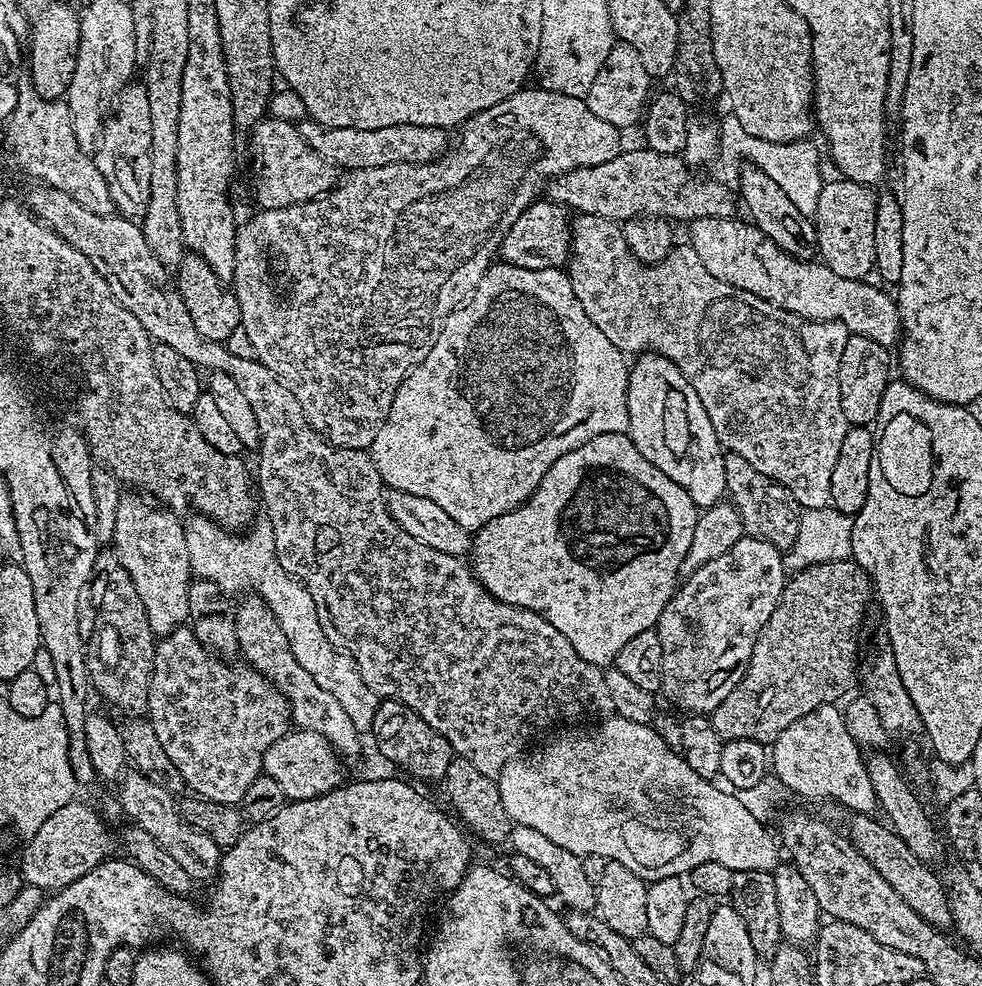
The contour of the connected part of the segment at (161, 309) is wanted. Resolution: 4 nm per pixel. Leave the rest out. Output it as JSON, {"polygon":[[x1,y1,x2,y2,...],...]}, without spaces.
{"polygon":[[36,186,36,189,29,194,28,200,26,199,26,207,37,220,55,230,70,246,74,246,74,250,78,250,82,254,86,254,86,258,90,258,90,266,94,266,94,270,98,274,102,274,106,286,110,286,110,294,118,303,126,306,130,310,130,314,134,314,134,318,138,318,138,322,142,322,142,330,146,330,146,334,153,342,178,350,178,354,190,358,190,362,201,370,207,370,209,373,225,372,227,376,234,378,234,382,238,382,242,394,250,401,250,407,254,410,254,418,258,418,260,465,254,468,254,480,258,485,258,496,262,501,263,511,264,508,268,511,266,523,270,525,274,534,278,562,282,566,282,570,286,570,288,576,293,576,308,591,310,598,314,598,314,606,318,610,318,618,326,638,354,661,358,674,362,674,362,682,366,682,366,686,370,686,370,690,374,690,377,698,397,700,410,710,417,712,435,732,442,734,442,738,446,738,446,742,450,742,456,756,466,758,466,762,470,762,470,766,482,770,482,774,493,778,499,777,503,768,512,760,517,759,539,732,544,732,547,728,554,727,555,724,564,724,567,720,580,722,583,721,580,720,583,716,596,715,596,717,603,718,612,712,610,690,606,690,605,669,578,658,574,646,570,646,570,642,566,642,566,637,558,634,558,630,554,630,554,626,550,626,546,617,539,616,536,612,525,608,495,600,480,585,480,581,472,575,471,567,461,557,442,554,442,550,422,546,422,542,418,542,418,538,410,538,410,534,406,534,406,530,402,530,402,526,398,526,398,522,394,522,394,518,388,512,386,485,381,480,371,455,365,449,335,448,333,444,329,444,324,437,317,435,308,424,308,420,302,414,302,406,298,402,298,398,294,398,294,394,290,394,287,386,273,372,266,370,266,366,262,366,260,360,248,354,235,356,228,349,227,343,204,340,202,334,198,334,198,330,194,330,194,322,190,319,190,314,186,314,186,302,182,302,180,291,177,290,169,269,158,262,158,258,154,258,154,252,150,250,150,246,146,246,144,229,135,219,119,214,99,216,94,214,94,210,86,210,86,206,78,206,78,202,74,202,74,198,70,198,70,194,47,186]]}

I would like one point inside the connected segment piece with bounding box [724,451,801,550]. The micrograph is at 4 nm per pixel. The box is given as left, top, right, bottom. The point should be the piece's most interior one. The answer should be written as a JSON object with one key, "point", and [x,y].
{"point":[768,511]}

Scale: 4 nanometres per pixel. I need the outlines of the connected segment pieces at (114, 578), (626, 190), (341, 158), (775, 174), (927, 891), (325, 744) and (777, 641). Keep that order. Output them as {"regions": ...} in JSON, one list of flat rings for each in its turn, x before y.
{"regions":[[[97,551,96,566,90,581,92,589,92,605,96,608,96,618,98,627,94,637,96,653,88,656,88,670,91,683,128,718,140,718,148,711,148,687,152,677,152,667,154,666,154,654,156,653,156,640,149,628,146,612,142,602,138,598,138,590,134,590,134,582,130,582,130,574,122,566,122,562,117,558,115,551]],[[639,146,629,150,621,150,610,162,602,162,598,166,575,168,564,176,556,176,546,184,547,199,556,204,563,204,565,208,576,214,594,214,598,218,623,222,634,220,638,216,658,216,669,222,684,220,691,222,698,218,732,218,737,215,738,200,724,184,716,180,707,180,697,174,685,163,683,155,671,156,658,154,647,146]],[[305,119,305,124,299,125,302,138,323,160,329,160,340,170,355,170,357,168,373,168,374,166,394,166,395,164,425,164,444,155,450,147,450,136,443,128,434,126,382,126,378,130,358,130,357,128,331,128,325,124,317,124,315,120]],[[731,114,725,115,726,118,721,124,718,124,719,131,719,151,725,156,733,156,736,160,748,160,747,162,753,168,761,168,802,210,802,214,812,218,815,214,815,206,818,201,819,191,822,190,825,177,820,177,820,156,816,153,816,148,808,140,796,140,792,144,779,144,778,142,766,142,766,138,754,138,754,134,746,134,742,122]],[[852,814,847,818,848,841,858,850,858,854,862,854,862,858,866,858,866,862,870,862,870,866,874,866,874,870,878,870,878,874,882,874,882,878,886,878,886,882,890,882,890,886,894,886,894,890,898,890,902,902,906,902,914,914,921,916,933,928,951,929,952,911,948,905,948,895,944,892,943,879,937,873,935,876,925,861,914,858,910,846,906,846,906,842,902,842,902,838,898,838,887,823,879,824,875,815]],[[292,730,287,736,274,742,270,750,266,750,262,772,278,782,285,801,314,800,345,783,346,776,340,769,340,763,341,757,326,738,313,732]],[[851,558,815,564,805,568,803,572,789,575,784,582,780,604,774,614,770,614,770,622,762,626,758,642,754,642,754,654,750,654,746,674,710,714,712,725,714,730,718,730,720,739,749,739,750,742,771,746,776,743,782,730,786,730,786,726,794,726,798,718,806,718,806,714,820,706,840,702,852,687,857,687,856,639,860,636,864,611,873,600,871,580]]]}

